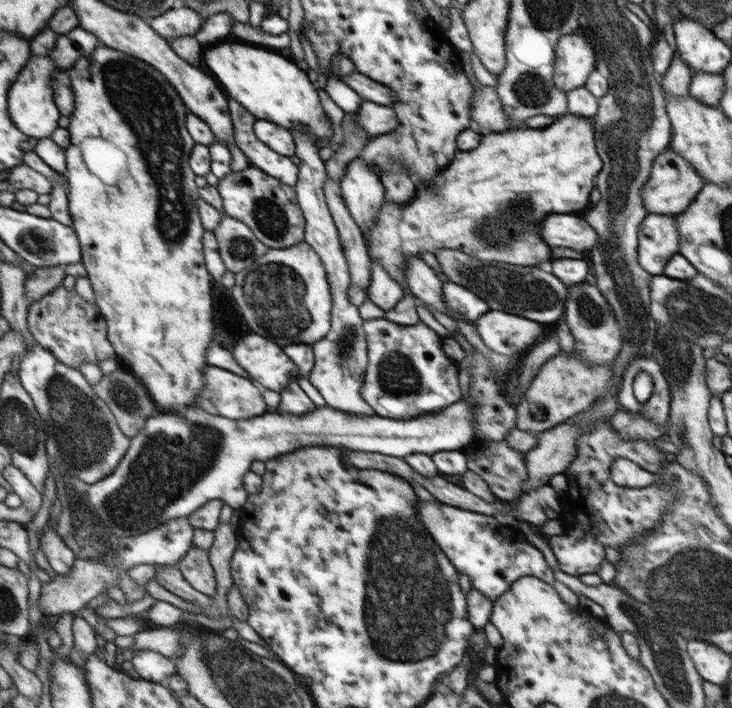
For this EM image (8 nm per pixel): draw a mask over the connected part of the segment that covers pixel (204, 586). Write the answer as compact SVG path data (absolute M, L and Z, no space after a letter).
M192 546L178 562L180 573L190 587L206 596L216 594L215 572L209 561L209 552Z

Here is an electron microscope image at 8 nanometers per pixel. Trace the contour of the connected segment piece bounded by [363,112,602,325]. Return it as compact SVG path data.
M566 112L566 114L560 116L560 119L558 121L554 121L551 125L548 125L547 127L544 128L531 128L527 126L522 126L522 128L514 128L510 130L510 132L502 132L500 133L490 133L490 132L485 132L481 134L481 139L478 145L478 148L473 148L472 150L469 151L457 151L456 156L454 156L454 160L452 160L452 164L448 166L448 168L444 168L442 172L438 172L438 176L434 177L434 180L432 180L432 184L426 184L426 183L420 183L418 186L416 186L416 204L414 204L414 200L409 200L407 203L404 203L403 205L395 205L394 203L384 201L383 206L379 208L377 217L375 218L373 227L367 232L363 234L363 237L365 238L365 242L367 243L367 248L369 251L369 257L371 258L371 267L372 267L372 262L377 262L382 268L396 281L400 286L404 289L404 296L402 297L402 300L399 301L395 309L386 311L384 316L386 320L390 320L392 322L395 322L396 324L402 324L402 325L413 325L418 322L420 322L418 318L418 313L416 313L416 308L417 306L415 305L414 298L415 296L411 293L411 290L409 289L408 283L407 283L407 278L405 277L405 270L407 270L407 256L419 256L421 252L437 252L437 250L440 250L441 247L451 247L455 248L456 250L461 250L462 252L465 252L466 254L469 254L470 256L473 256L474 258L477 258L478 260L498 260L500 262L508 263L508 264L515 264L515 265L520 265L520 266L531 266L531 267L536 267L536 266L541 266L545 267L547 260L549 260L550 253L551 253L551 248L546 244L545 240L542 240L542 236L528 236L528 226L532 224L532 228L538 228L540 224L542 224L542 220L544 220L544 212L546 214L570 214L570 212L578 212L578 210L584 210L586 206L588 206L588 200L590 200L590 192L594 190L594 178L596 178L596 174L602 170L602 166L598 164L598 154L596 154L596 142L594 142L594 136L595 136L595 130L594 130L594 123L593 123L593 117L582 117L582 116L574 116L573 114L570 114Z

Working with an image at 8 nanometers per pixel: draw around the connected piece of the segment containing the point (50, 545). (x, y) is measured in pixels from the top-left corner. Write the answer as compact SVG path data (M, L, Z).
M45 527L42 536L42 552L50 564L50 568L64 578L70 578L74 561L74 552L66 546L57 534L56 528Z

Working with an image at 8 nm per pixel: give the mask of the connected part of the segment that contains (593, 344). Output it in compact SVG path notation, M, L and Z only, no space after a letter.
M588 284L567 285L564 319L574 335L575 352L585 358L587 364L603 364L613 361L622 346L622 332L608 301L597 286Z

